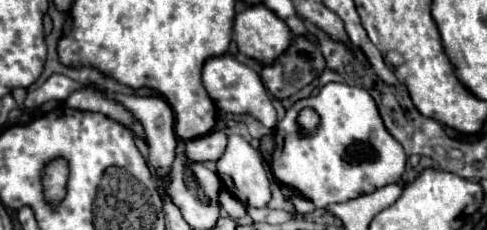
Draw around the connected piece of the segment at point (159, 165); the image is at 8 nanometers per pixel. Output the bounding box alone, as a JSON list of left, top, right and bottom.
[111,93,177,187]

